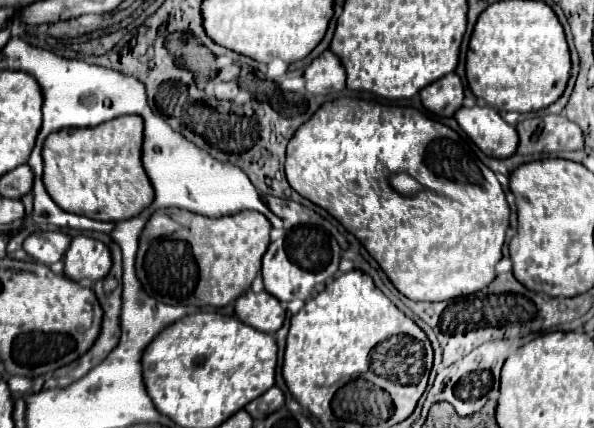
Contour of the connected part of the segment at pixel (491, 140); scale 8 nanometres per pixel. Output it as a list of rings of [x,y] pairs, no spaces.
[[[463,106],[455,112],[463,132],[491,158],[509,158],[519,146],[515,126],[509,126],[491,106]]]

